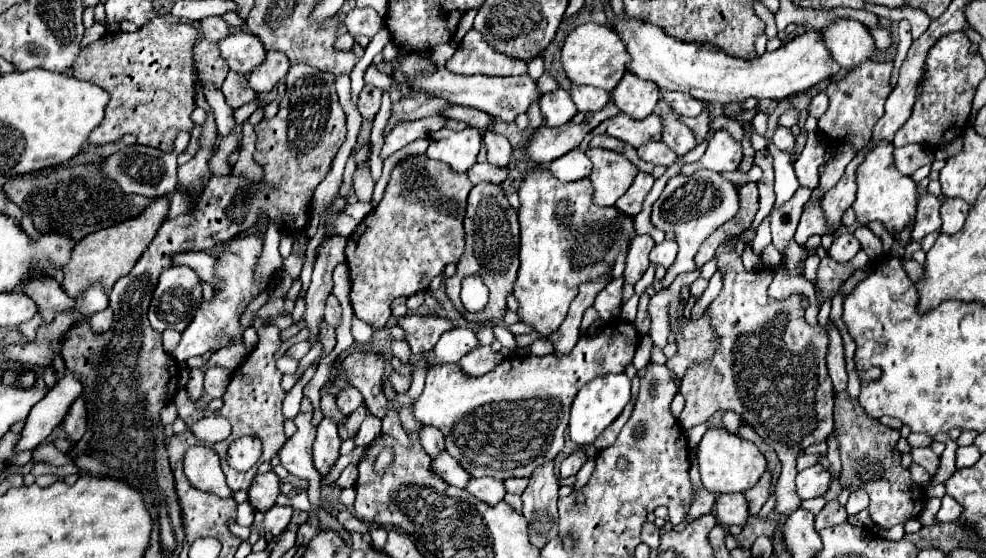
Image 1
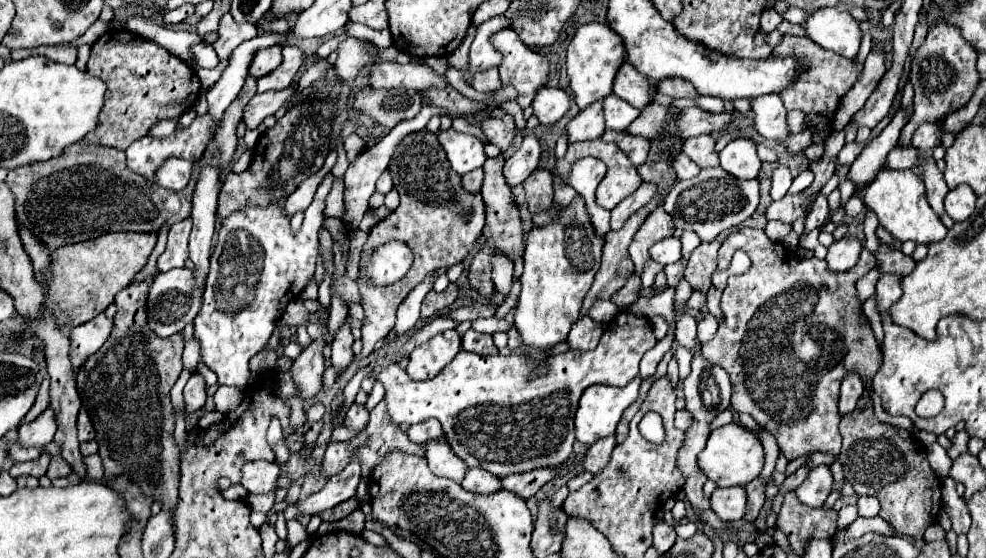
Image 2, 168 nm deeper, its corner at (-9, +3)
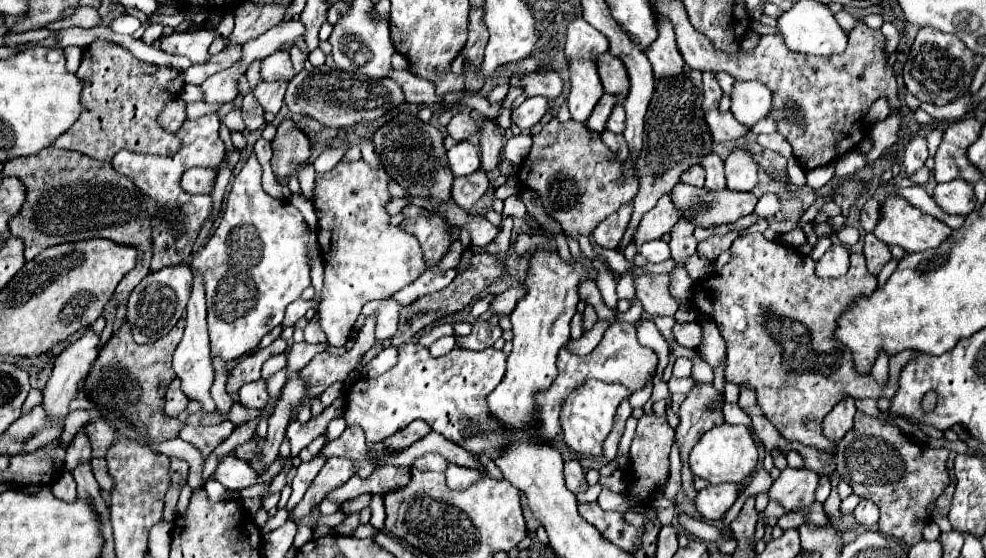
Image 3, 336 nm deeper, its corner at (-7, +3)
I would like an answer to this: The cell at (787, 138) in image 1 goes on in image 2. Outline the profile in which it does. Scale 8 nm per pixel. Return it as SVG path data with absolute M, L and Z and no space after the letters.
M776 93L754 97L750 103L754 111L754 127L762 137L774 141L788 137L790 131L786 129L786 109Z

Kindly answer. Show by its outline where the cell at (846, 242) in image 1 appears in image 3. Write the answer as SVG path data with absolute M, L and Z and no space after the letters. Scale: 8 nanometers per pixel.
M832 245L816 265L818 277L842 277L850 267L850 253L844 245Z

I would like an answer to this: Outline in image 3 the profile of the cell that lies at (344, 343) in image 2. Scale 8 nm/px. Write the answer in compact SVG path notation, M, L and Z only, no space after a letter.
M366 161L338 163L330 173L316 177L318 243L324 259L324 289L318 307L320 325L332 347L344 347L366 301L388 299L424 273L420 245L414 237L388 225L384 211L388 195L384 169L372 171Z

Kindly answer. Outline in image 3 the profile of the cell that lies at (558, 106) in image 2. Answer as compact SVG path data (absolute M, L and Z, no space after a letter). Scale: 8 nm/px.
M528 97L518 109L512 111L512 121L524 131L534 127L536 123L540 123L540 119L546 115L546 111L550 109L548 99L546 97Z

